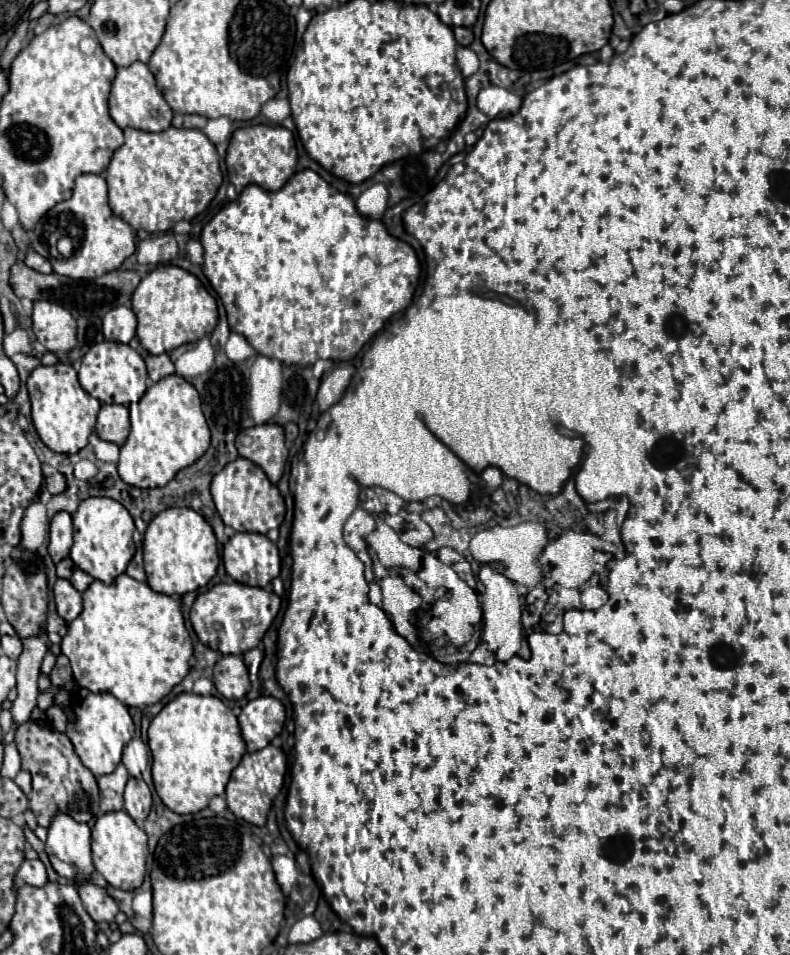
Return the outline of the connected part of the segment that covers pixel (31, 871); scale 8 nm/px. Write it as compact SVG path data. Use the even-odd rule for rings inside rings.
M24 860L18 868L18 880L30 886L44 886L48 882L46 878L46 868L40 860Z

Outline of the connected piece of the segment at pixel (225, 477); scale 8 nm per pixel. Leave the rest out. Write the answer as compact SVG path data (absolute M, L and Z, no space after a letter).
M238 458L224 466L212 480L212 498L222 522L236 532L258 532L268 534L272 528L278 528L284 520L284 498L278 488L266 478L260 466L252 464L246 458Z

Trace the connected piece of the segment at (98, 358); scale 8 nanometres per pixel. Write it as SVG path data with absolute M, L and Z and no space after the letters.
M100 342L100 344L92 346L84 354L80 370L78 370L78 378L80 378L82 388L90 396L100 400L102 404L122 404L122 406L128 406L128 404L136 402L136 400L140 400L140 396L144 394L148 374L146 374L144 360L128 344Z

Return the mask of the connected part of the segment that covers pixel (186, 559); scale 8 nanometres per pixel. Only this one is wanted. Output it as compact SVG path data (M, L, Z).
M168 508L160 512L144 534L144 568L148 586L168 596L184 596L204 588L218 568L216 536L210 524L190 508Z

